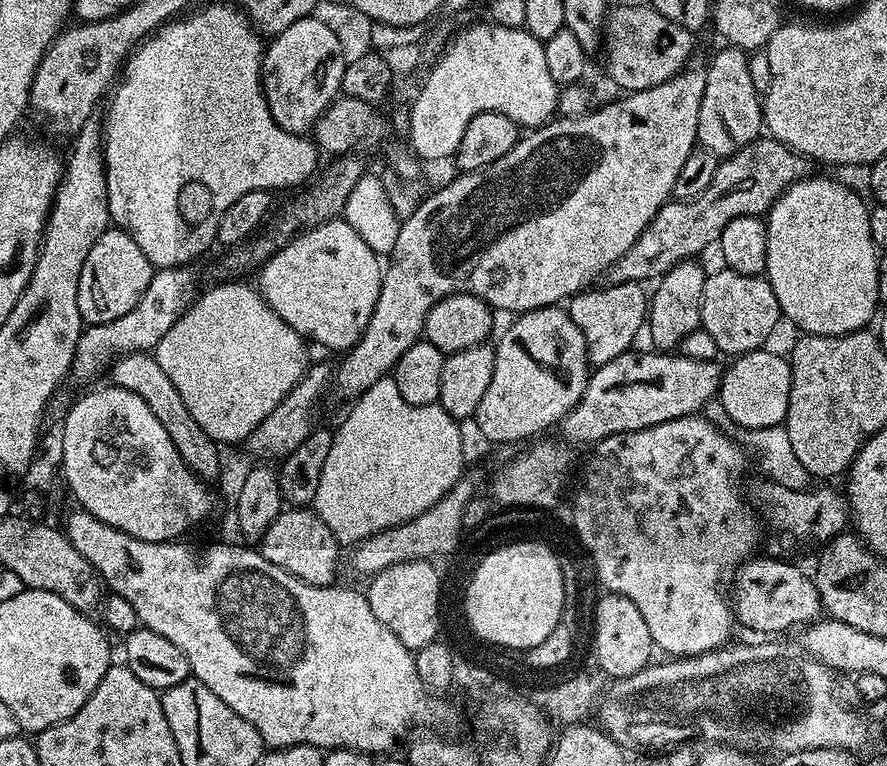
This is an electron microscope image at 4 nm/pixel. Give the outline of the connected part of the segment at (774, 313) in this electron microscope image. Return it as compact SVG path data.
M724 266L721 272L709 271L705 278L705 286L702 288L701 296L701 320L700 328L710 338L714 338L717 349L721 353L729 352L729 357L743 356L746 352L755 352L763 349L764 344L772 336L776 323L781 323L782 313L778 306L778 298L774 298L774 290L770 282L763 276L747 276L738 274L734 269Z

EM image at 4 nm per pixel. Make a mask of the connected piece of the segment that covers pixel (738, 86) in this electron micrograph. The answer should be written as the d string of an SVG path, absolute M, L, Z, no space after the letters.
M724 46L706 64L706 90L702 94L702 110L698 110L696 138L699 147L719 158L727 158L742 150L762 132L762 96L750 78L749 53L742 48Z

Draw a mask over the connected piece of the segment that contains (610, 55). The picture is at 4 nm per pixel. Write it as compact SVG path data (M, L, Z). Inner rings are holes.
M647 3L620 4L611 9L602 29L602 53L608 63L608 76L624 88L625 93L650 90L672 80L689 63L697 37L690 30L662 18L658 10Z

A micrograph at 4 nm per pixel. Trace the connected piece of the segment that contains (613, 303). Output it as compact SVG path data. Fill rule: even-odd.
M626 282L625 284L608 284L604 288L596 288L600 286L592 286L587 290L576 293L567 301L566 311L568 317L574 322L574 326L578 326L578 330L582 330L582 338L586 342L586 350L588 351L589 365L599 366L606 362L614 362L614 358L618 358L618 354L629 351L633 347L632 344L636 340L636 335L642 332L648 319L649 293L644 293L645 285L640 282Z

